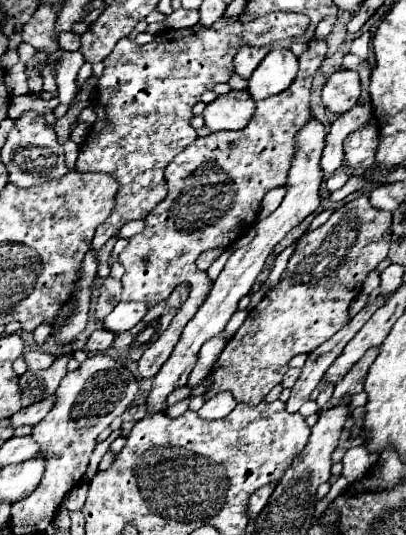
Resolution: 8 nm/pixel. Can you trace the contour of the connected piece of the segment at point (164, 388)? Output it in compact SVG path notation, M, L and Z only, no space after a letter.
M310 119L310 123L296 135L296 143L298 143L298 151L296 157L292 161L292 169L288 173L288 183L286 183L286 195L280 206L268 219L260 221L256 227L256 237L240 249L234 249L234 253L230 255L230 259L226 261L220 277L214 281L210 295L206 297L206 303L196 311L196 315L190 319L190 323L184 327L184 333L172 353L172 357L168 359L168 363L158 371L158 375L152 379L152 391L146 399L146 413L154 415L164 411L166 407L166 399L168 395L178 389L184 387L188 381L190 371L194 369L196 361L198 361L198 351L200 347L214 335L222 333L226 323L230 321L230 317L236 313L238 309L238 301L250 293L258 273L262 271L262 265L266 261L266 257L272 253L274 245L298 223L302 223L310 213L314 213L320 205L320 183L322 183L322 169L320 169L320 157L322 157L322 149L324 149L324 137L326 137L326 129L322 123L318 123L316 119Z

